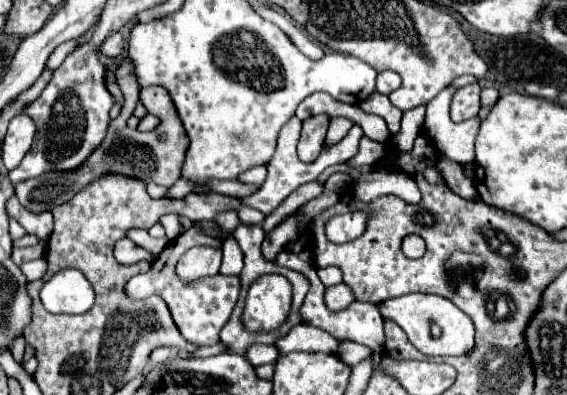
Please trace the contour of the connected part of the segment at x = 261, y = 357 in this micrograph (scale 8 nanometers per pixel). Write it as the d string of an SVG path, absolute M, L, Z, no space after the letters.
M251 345L249 351L245 353L245 357L251 365L257 367L257 365L265 365L265 363L275 363L275 359L277 359L275 353L277 353L277 349L273 345Z

